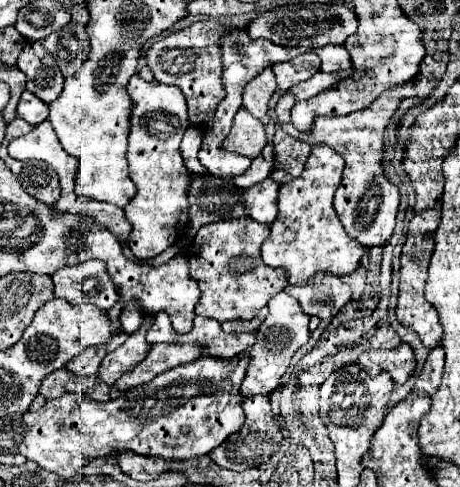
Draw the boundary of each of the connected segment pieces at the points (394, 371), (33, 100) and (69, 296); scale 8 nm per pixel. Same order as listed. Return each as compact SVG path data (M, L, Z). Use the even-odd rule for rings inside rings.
M400 343L394 349L368 349L360 355L358 363L370 375L388 371L396 385L402 385L416 367L416 359L408 343Z
M24 91L18 103L18 117L28 121L30 125L38 125L48 119L48 105L38 101L38 97L34 97L32 93Z
M90 259L78 265L66 265L52 275L54 293L74 305L92 303L100 309L110 309L118 295L116 287L106 273L102 261Z

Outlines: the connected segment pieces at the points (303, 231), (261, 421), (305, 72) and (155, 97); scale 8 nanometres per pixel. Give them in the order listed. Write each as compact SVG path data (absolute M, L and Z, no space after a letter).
M314 145L302 175L278 189L278 217L270 225L268 239L262 243L262 261L274 269L284 269L288 285L306 285L320 271L348 275L360 265L360 257L368 253L362 245L354 245L332 207L342 169L344 161L334 149Z
M248 397L244 399L244 413L246 413L246 421L244 421L244 427L234 433L232 437L228 437L222 445L218 445L210 457L220 465L220 467L226 467L226 469L234 469L234 471L244 471L248 467L258 467L262 463L266 463L272 455L276 455L282 447L282 441L284 441L284 435L282 435L282 427L278 423L278 419L274 417L272 413L272 407L270 407L270 397Z
M310 55L310 67L298 67L294 65L292 61L286 61L286 63L278 63L272 67L274 75L276 75L276 81L278 81L278 89L274 91L272 99L270 99L270 111L274 109L276 101L294 85L298 85L300 81L306 81L310 79L314 73L320 71L320 59L318 55Z
M132 75L128 83L128 95L132 99L132 113L126 155L130 165L130 179L136 185L136 195L124 207L126 219L132 225L128 247L136 257L150 259L186 233L186 189L190 177L180 155L180 141L190 123L186 113L186 99L178 87L156 81L148 83L140 75Z

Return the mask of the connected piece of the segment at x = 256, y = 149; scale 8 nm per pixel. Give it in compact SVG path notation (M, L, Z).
M240 109L234 117L230 131L230 151L254 159L264 149L264 145L266 145L264 125L258 123L258 119L248 113L248 109Z

